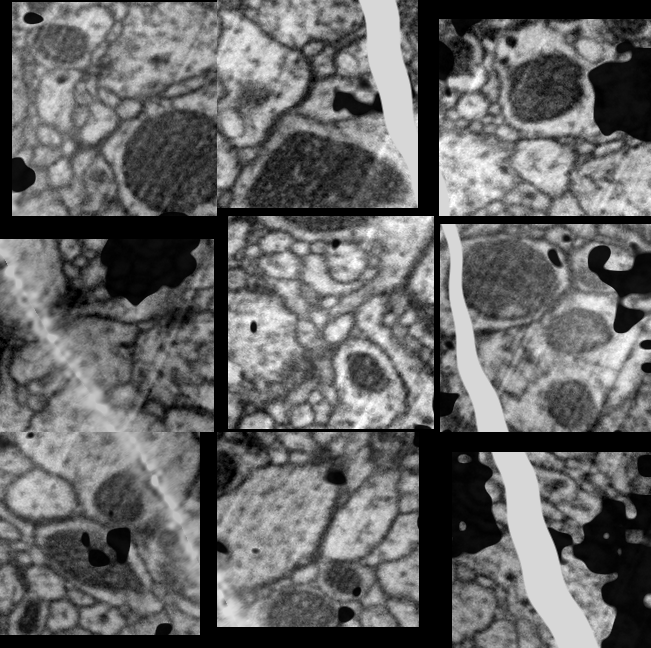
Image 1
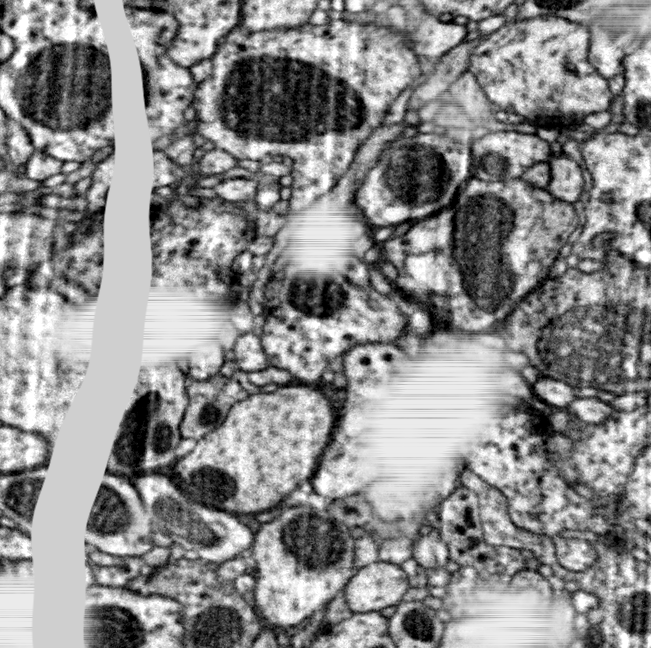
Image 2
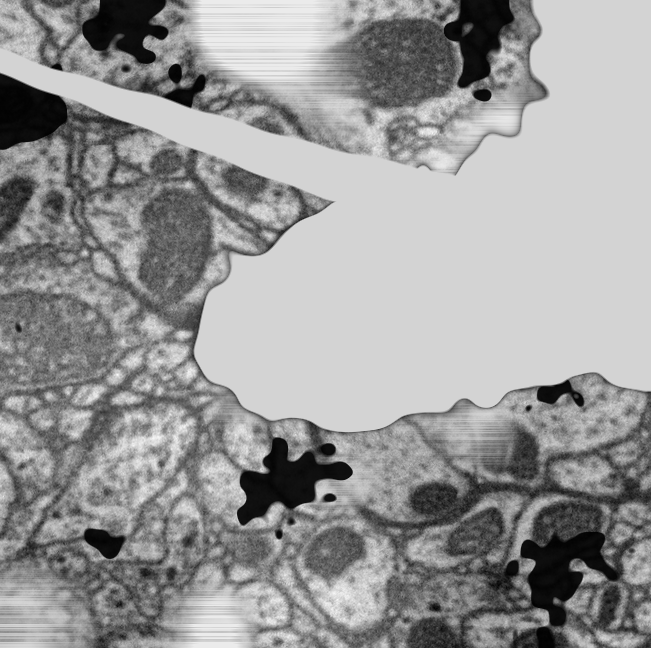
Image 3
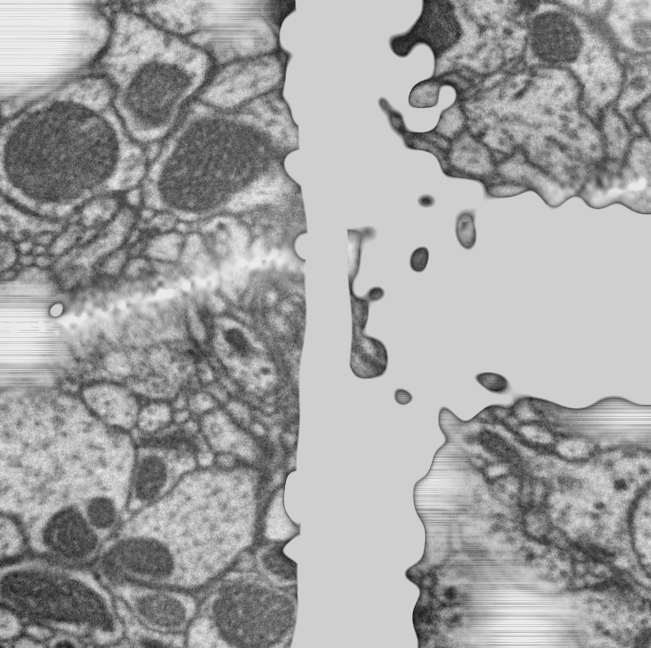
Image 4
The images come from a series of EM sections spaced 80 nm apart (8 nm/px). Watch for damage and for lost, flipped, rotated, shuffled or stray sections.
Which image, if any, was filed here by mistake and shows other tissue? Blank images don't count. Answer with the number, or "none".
none

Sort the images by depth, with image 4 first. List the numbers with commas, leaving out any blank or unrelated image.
4, 1, 2, 3

